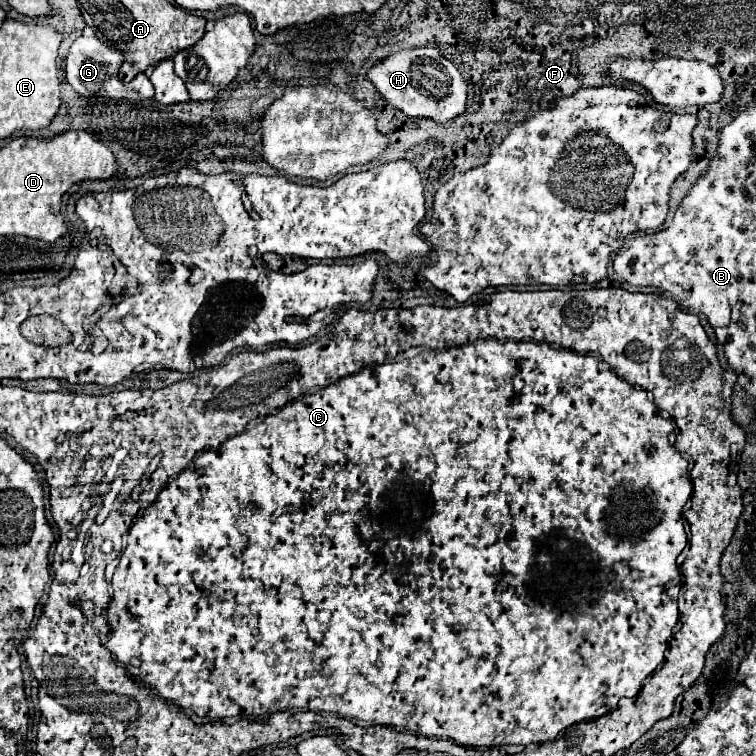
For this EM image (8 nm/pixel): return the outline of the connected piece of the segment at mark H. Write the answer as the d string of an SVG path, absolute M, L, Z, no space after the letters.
M432 46L392 52L376 62L366 76L388 104L412 118L426 116L436 122L446 122L462 114L466 108L466 82L462 80L460 70Z

